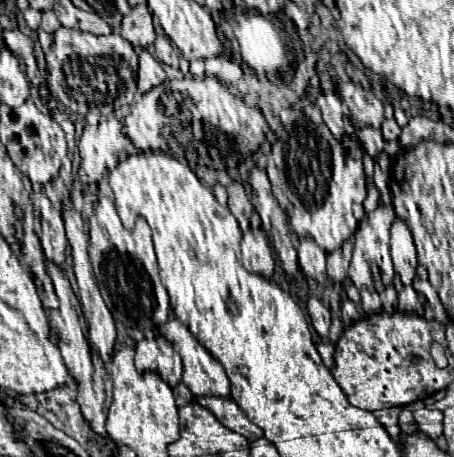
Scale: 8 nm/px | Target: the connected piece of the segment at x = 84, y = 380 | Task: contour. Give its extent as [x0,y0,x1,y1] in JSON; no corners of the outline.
[44,259,112,435]

